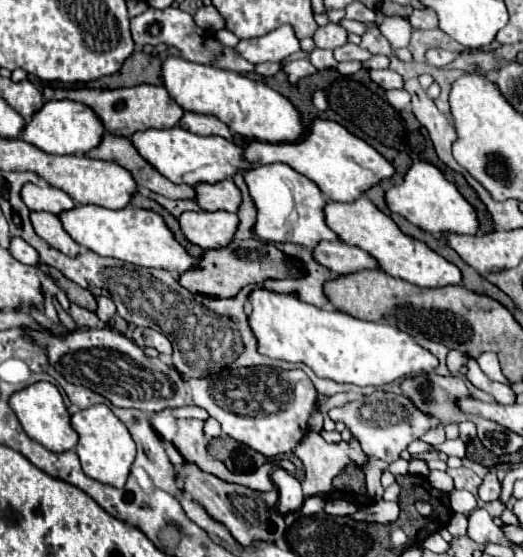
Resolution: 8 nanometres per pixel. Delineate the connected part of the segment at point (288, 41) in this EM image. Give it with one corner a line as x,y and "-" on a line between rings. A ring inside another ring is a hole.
278,27
262,37
242,39
234,47
234,51
250,63
264,63
264,61
282,61
288,55
300,51
300,43
292,31
292,27

